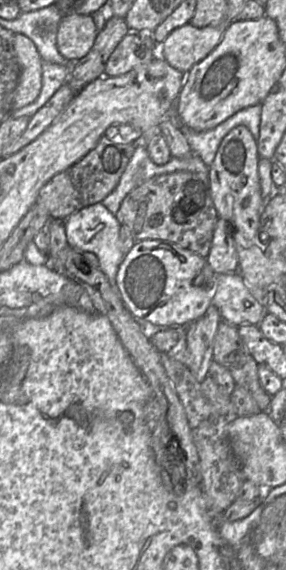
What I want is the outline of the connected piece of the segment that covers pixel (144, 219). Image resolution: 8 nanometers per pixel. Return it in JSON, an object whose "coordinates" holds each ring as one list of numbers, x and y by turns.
{"coordinates":[[177,171,154,176,129,192,122,201,116,218,121,225,126,225,130,229,136,242,162,240,207,258,219,217,211,199,209,175]]}

